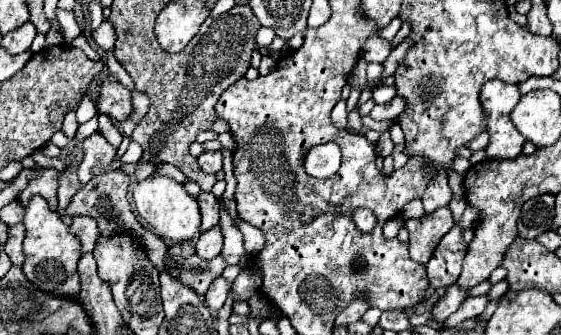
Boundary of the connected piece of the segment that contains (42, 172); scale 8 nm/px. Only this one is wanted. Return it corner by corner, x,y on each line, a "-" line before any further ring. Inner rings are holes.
36,165
32,167
32,171
34,171
34,175
28,181
28,187
24,191
20,191
20,195
18,195
20,205
26,207
34,195
42,195
48,201
50,209
56,211
56,207
58,207
56,189
58,189
60,173
56,169
52,169
52,167
36,167

